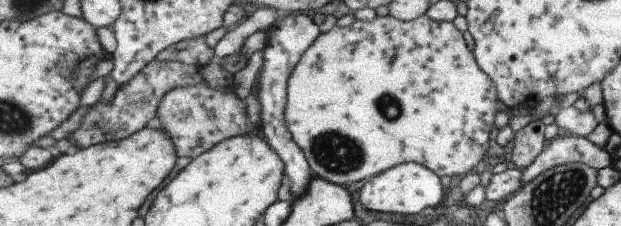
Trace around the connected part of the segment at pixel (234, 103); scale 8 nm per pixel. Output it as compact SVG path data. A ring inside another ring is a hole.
M203 80L194 86L174 88L162 100L155 121L158 127L166 130L176 144L179 156L196 159L212 150L214 146L234 136L248 136L253 133L254 122L248 114L248 104L238 98L232 89L216 90Z

